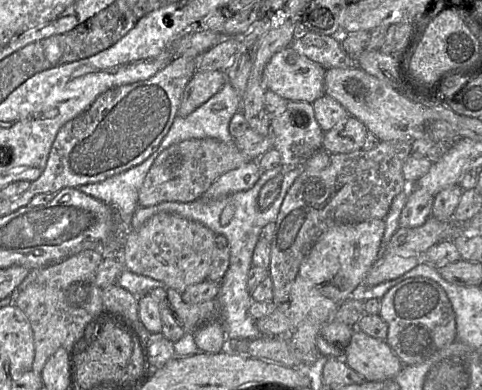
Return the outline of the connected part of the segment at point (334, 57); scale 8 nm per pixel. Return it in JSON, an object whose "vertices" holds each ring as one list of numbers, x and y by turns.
{"vertices":[[307,32,300,38,293,40,289,46,299,54,320,64,325,69,346,69,355,66,354,60,342,49,339,38]]}

